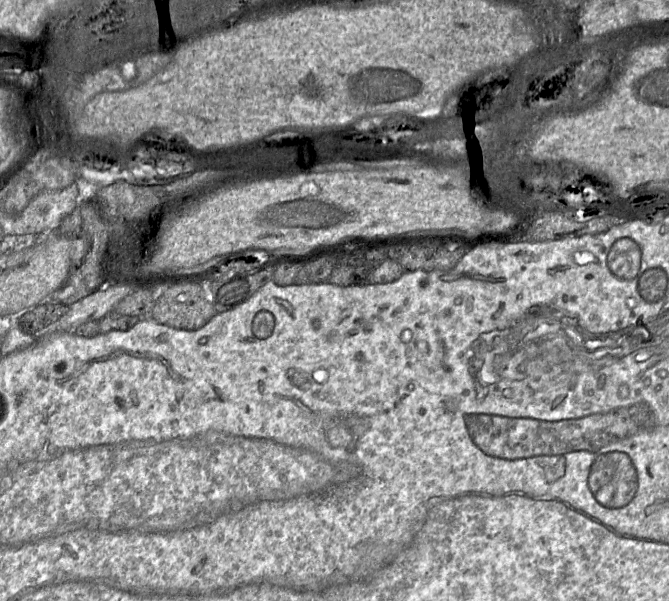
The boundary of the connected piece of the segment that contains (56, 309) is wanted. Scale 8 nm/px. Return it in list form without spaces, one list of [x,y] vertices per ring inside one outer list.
[[[47,303],[23,309],[26,313],[18,320],[17,328],[25,333],[38,334],[64,316],[68,307],[63,303]]]

